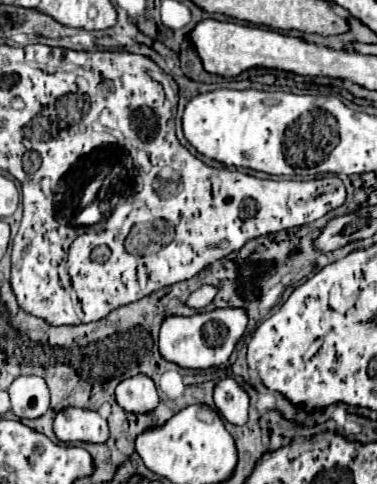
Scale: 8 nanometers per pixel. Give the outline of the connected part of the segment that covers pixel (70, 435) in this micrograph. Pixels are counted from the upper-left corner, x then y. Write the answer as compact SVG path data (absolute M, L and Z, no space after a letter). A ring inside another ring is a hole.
M68 407L56 415L54 433L64 443L104 443L108 425L96 411Z

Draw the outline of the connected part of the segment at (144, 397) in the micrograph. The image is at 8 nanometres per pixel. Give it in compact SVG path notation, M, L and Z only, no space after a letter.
M130 377L116 387L116 401L126 413L146 415L158 407L158 393L150 377Z

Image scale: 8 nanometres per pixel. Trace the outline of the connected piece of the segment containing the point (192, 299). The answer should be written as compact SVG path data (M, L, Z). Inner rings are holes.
M204 285L200 289L196 289L194 293L190 293L190 297L186 299L186 307L190 309L204 309L216 295L216 289L210 289L210 285Z

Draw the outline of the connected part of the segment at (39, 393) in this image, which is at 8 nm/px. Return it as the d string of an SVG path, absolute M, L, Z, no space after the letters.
M18 377L10 385L8 395L16 417L36 419L42 417L50 407L50 393L42 377Z

